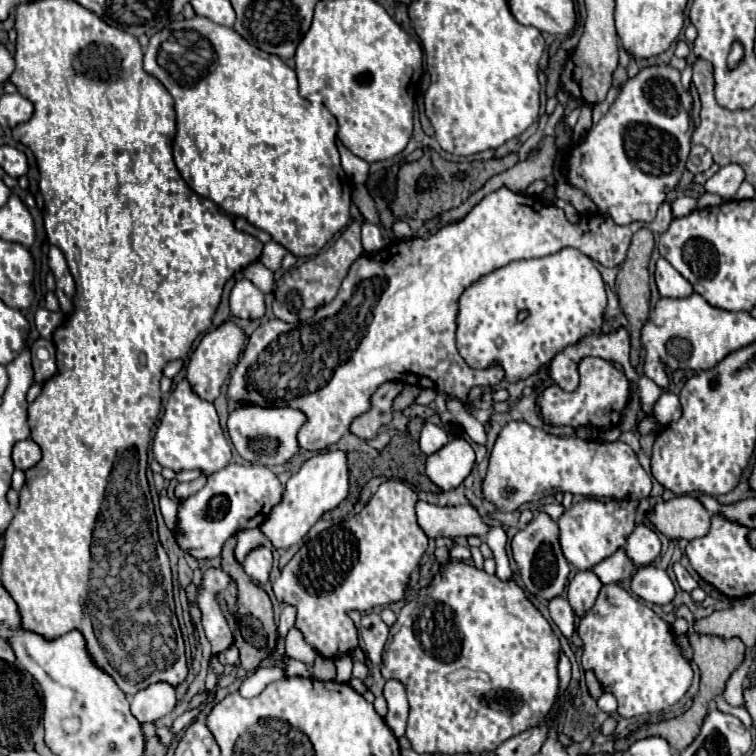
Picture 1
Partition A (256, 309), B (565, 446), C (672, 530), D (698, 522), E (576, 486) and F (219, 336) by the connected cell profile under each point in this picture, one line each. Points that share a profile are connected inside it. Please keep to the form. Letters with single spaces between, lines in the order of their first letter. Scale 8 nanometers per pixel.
A
B E
C D
F

